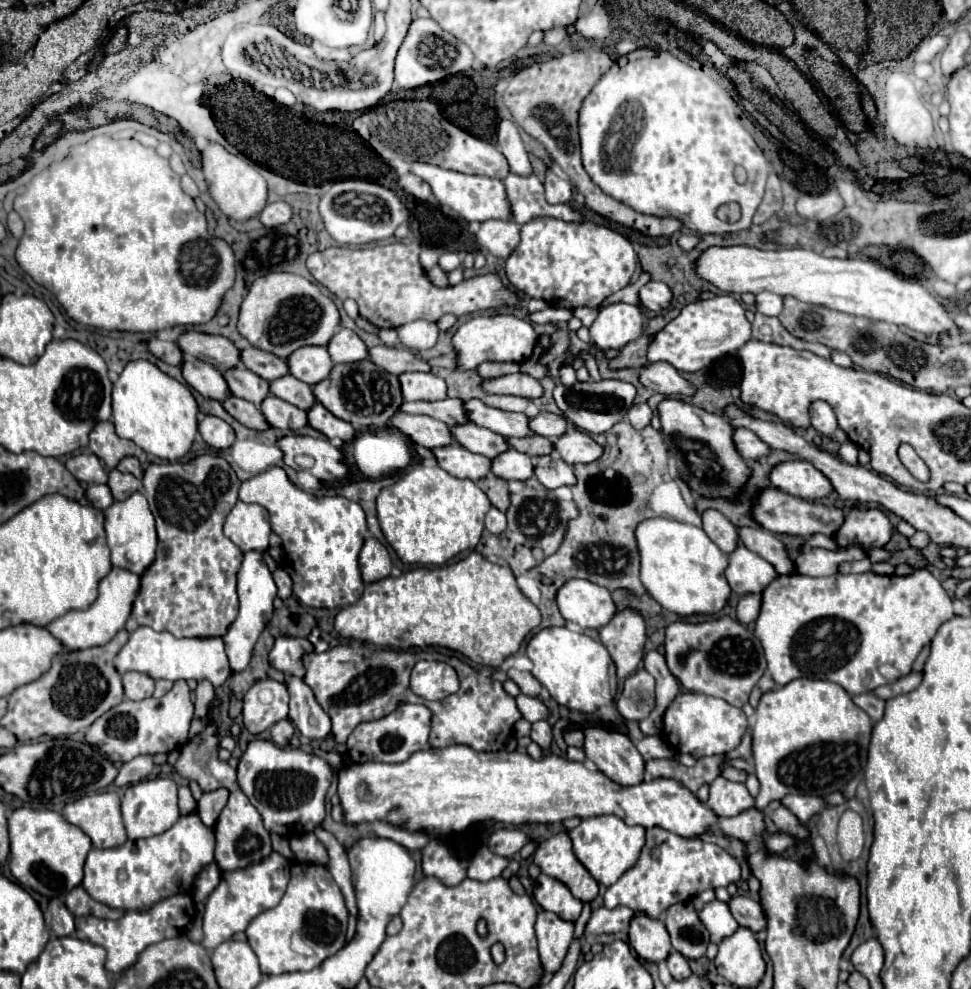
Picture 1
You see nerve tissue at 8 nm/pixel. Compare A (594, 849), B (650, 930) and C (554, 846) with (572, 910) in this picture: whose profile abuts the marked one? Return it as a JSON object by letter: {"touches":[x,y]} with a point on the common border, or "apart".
{"A":"apart","B":"apart","C":{"touches":[565,885]}}

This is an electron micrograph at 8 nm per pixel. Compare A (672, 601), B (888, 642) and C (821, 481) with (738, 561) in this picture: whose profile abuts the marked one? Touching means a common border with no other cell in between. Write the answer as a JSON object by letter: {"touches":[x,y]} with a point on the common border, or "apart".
{"A":{"touches":[726,577]},"B":{"touches":[768,583]},"C":"apart"}

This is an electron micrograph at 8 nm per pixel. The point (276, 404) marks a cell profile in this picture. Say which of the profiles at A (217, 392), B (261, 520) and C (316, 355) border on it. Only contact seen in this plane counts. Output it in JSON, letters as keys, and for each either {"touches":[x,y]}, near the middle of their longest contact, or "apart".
{"A":"apart","B":"apart","C":"apart"}

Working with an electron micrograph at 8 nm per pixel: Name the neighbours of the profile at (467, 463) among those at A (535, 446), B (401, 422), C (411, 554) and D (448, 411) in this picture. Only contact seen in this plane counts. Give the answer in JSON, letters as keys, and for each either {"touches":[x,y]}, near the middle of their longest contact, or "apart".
{"A":"apart","B":{"touches":[443,446]},"C":{"touches":[459,477]},"D":"apart"}

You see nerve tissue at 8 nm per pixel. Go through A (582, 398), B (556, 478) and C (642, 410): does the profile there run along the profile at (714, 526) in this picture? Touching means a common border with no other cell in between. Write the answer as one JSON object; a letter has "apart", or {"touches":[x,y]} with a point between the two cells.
{"A":"apart","B":"apart","C":"apart"}

